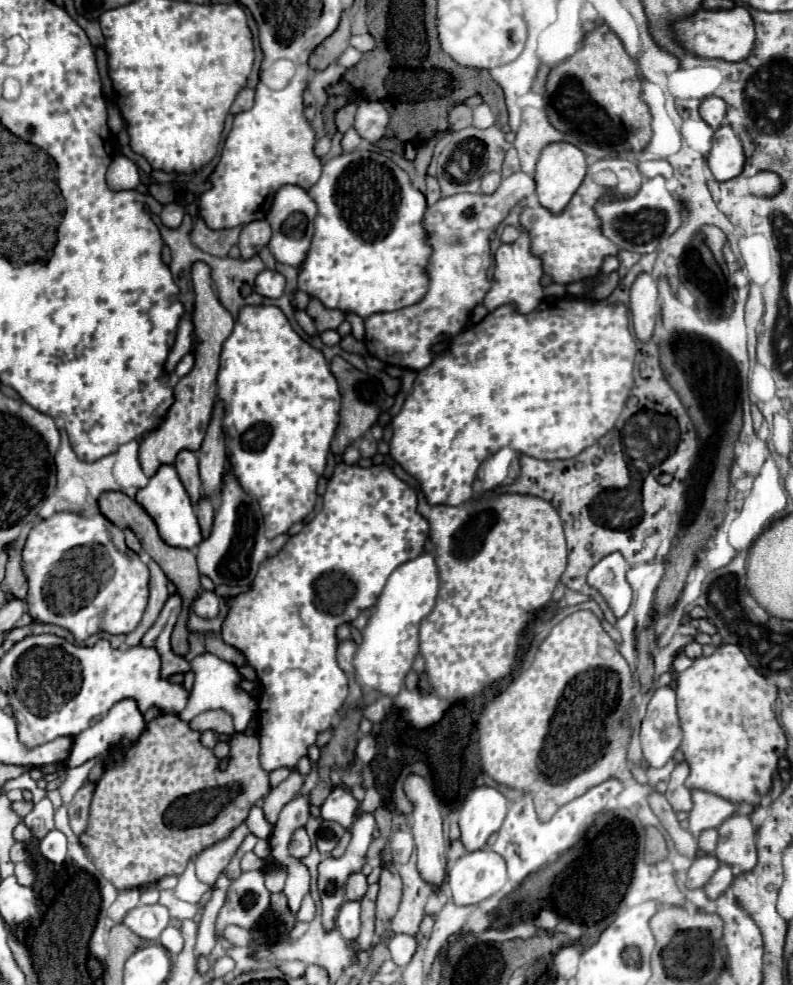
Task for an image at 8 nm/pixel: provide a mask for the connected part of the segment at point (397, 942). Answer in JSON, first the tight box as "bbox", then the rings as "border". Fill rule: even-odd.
{"bbox":[389,935,417,967],"border":[[[395,935],[389,941],[389,951],[391,951],[393,961],[399,967],[405,967],[411,961],[411,957],[415,955],[415,951],[417,951],[417,939],[411,937],[411,935]]]}

